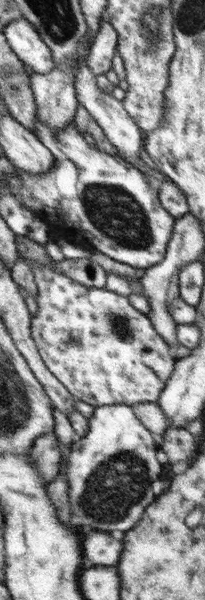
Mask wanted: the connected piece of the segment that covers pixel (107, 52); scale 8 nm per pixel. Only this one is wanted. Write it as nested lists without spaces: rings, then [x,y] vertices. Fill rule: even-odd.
[[[106,16],[102,22],[102,29],[87,56],[88,64],[98,75],[113,69],[113,60],[117,56],[119,43],[119,31]]]

